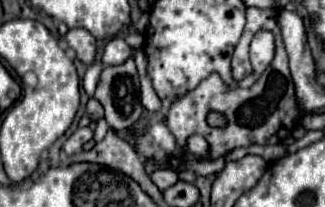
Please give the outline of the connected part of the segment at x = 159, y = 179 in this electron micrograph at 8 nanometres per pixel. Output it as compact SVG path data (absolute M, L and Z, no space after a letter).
M160 169L152 173L152 181L160 191L166 191L168 187L172 187L178 181L178 175L172 169Z

